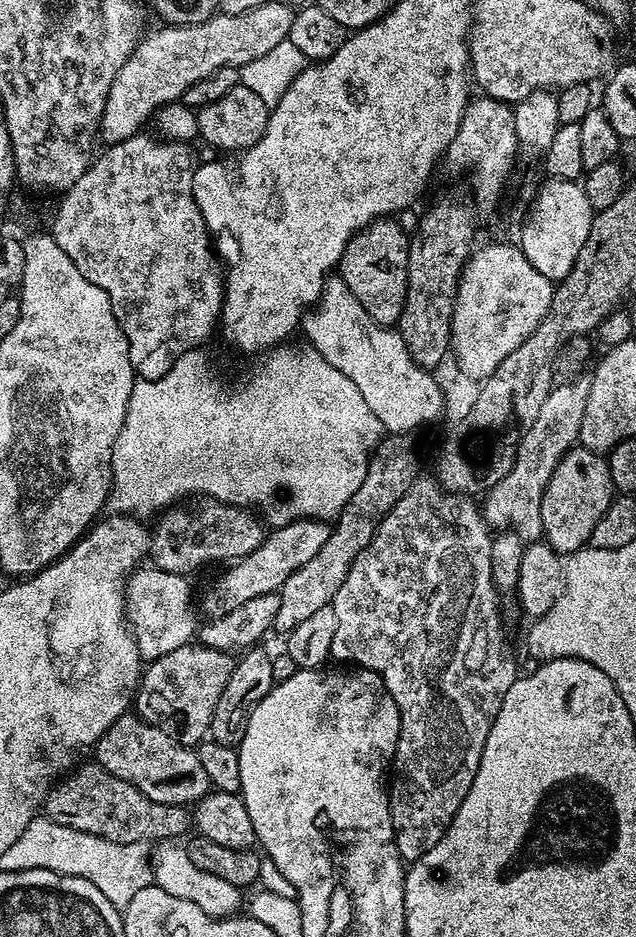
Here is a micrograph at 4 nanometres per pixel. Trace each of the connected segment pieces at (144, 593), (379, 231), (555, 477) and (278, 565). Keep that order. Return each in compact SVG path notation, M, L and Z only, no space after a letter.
M155 566L137 567L124 585L124 611L134 629L136 645L141 657L151 662L193 643L198 632L196 608L192 605L192 588L189 581L178 574L170 574Z
M381 218L368 224L362 231L352 237L346 250L342 254L338 265L339 279L346 282L350 294L362 302L362 306L379 324L396 326L400 323L400 315L406 302L406 278L408 277L408 242L409 233L404 233L404 228L396 218Z
M577 446L568 451L558 462L542 498L543 539L559 554L579 552L588 544L598 518L614 499L614 489L608 461L603 455L591 452L588 448Z
M292 520L288 524L273 527L265 535L258 550L246 554L246 558L235 561L225 571L229 572L213 586L212 593L208 596L209 613L221 616L234 610L234 606L242 606L242 602L250 598L258 598L258 594L279 592L290 574L306 565L306 562L325 545L331 532L332 528L323 520Z

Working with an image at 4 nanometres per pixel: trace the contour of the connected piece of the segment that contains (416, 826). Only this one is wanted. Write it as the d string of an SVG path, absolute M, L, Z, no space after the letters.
M417 478L410 486L408 493L385 514L381 523L373 534L373 540L357 556L357 560L350 566L345 581L339 586L337 594L331 600L334 619L338 626L334 630L331 659L353 660L353 665L368 668L384 679L386 690L394 698L400 715L400 737L396 743L394 757L394 771L390 776L390 791L388 794L388 809L392 819L392 829L396 835L396 845L401 857L411 862L430 846L434 846L446 834L452 825L454 814L458 814L458 806L462 806L462 798L470 790L474 782L474 774L478 774L478 766L482 758L482 750L486 746L486 738L490 734L490 726L494 726L494 718L498 718L498 710L502 710L502 702L506 698L506 690L510 690L512 683L518 679L516 660L508 649L508 640L504 637L504 620L500 617L500 602L502 596L497 591L494 578L490 570L490 548L493 533L484 522L481 509L475 499L467 495L447 492L432 478Z

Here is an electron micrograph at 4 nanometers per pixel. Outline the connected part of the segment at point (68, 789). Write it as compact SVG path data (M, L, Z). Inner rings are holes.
M99 763L83 764L71 774L65 775L49 791L42 805L47 819L119 844L142 844L152 840L168 842L180 838L176 836L193 827L194 820L187 807L154 802L146 798L146 794L142 794L142 790L138 790L129 780L110 774Z

